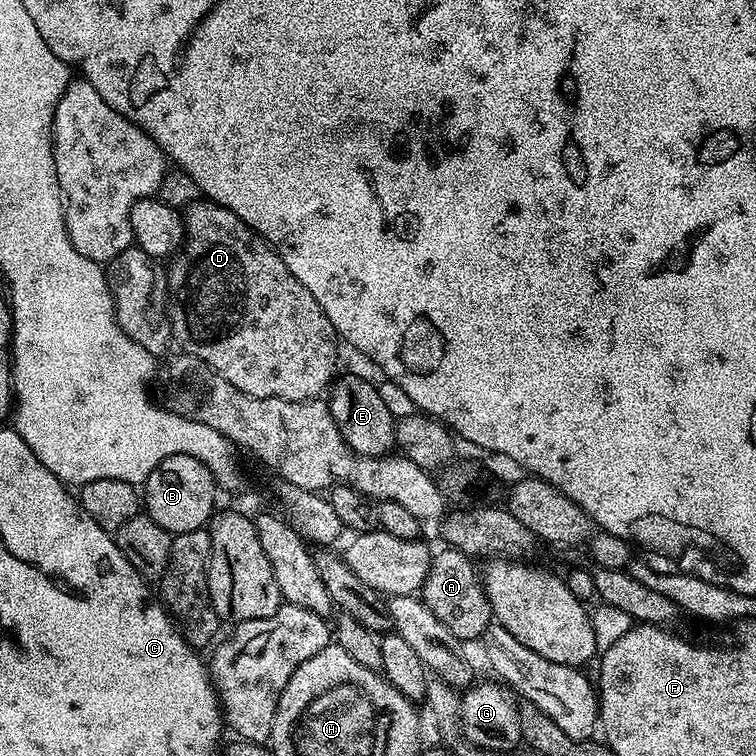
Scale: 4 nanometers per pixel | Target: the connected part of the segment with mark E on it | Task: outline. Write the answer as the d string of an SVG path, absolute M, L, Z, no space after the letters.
M352 372L339 376L331 381L327 389L326 403L342 438L357 457L389 455L396 442L394 417L386 402L382 402L379 387L375 383L372 385L366 377L355 376Z

